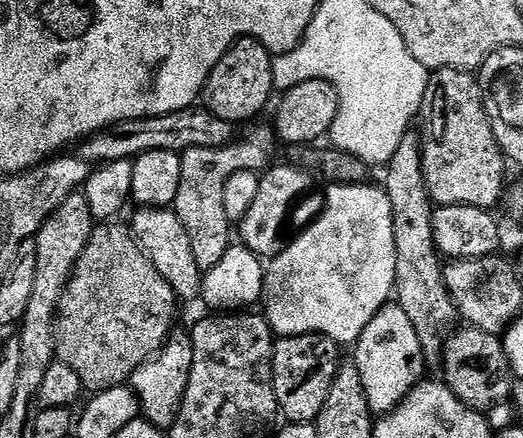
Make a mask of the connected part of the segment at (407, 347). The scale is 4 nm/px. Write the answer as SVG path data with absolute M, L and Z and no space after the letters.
M387 303L374 316L372 323L368 323L360 335L354 351L352 361L358 366L360 379L364 382L364 395L374 415L391 413L428 373L420 335L416 333L416 327L412 325L412 319L408 319L404 307L397 303Z

